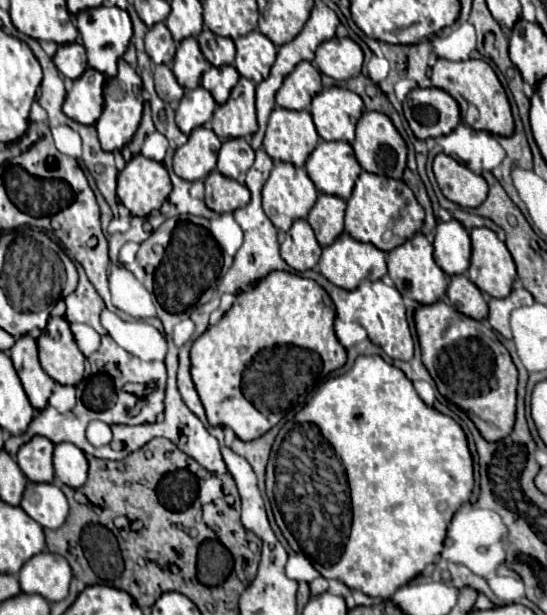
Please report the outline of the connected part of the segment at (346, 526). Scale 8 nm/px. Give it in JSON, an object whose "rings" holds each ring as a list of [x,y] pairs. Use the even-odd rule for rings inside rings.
{"rings":[[[358,356],[354,366],[348,372],[344,372],[340,376],[334,376],[334,378],[328,378],[316,390],[312,400],[298,412],[296,420],[292,420],[292,422],[288,422],[280,428],[280,434],[276,436],[276,442],[272,446],[270,462],[266,466],[266,494],[270,498],[276,524],[280,526],[280,530],[282,530],[284,538],[288,540],[290,548],[298,554],[304,554],[314,564],[314,568],[324,576],[324,578],[318,576],[310,582],[312,596],[318,596],[318,594],[326,592],[328,580],[340,580],[348,588],[360,590],[366,596],[390,598],[400,586],[408,584],[428,564],[432,564],[436,560],[436,556],[442,550],[446,528],[448,528],[454,512],[470,500],[472,486],[474,486],[474,466],[472,466],[472,456],[470,456],[470,450],[468,450],[468,440],[466,440],[466,434],[460,428],[460,424],[454,418],[438,412],[436,408],[426,406],[422,402],[422,398],[418,396],[418,392],[414,390],[408,376],[400,368],[384,362],[382,356]],[[348,486],[350,486],[350,500],[352,500],[352,516],[350,516],[350,502],[348,502]]]}

